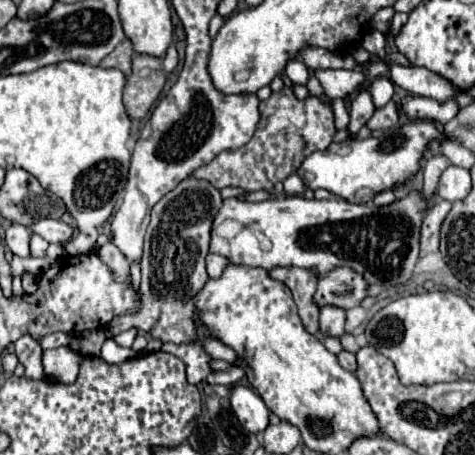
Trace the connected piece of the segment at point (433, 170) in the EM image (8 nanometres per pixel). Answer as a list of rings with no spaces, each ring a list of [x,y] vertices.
[[[433,154],[433,156],[427,158],[427,162],[423,166],[423,176],[425,176],[425,180],[423,180],[423,194],[431,196],[435,192],[439,176],[441,176],[441,172],[447,166],[449,166],[449,160],[443,154]]]

